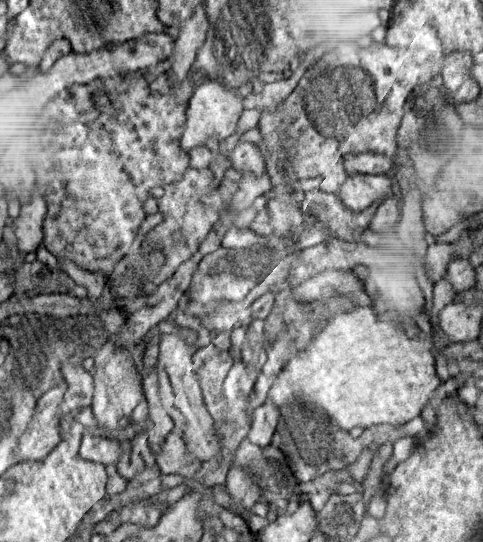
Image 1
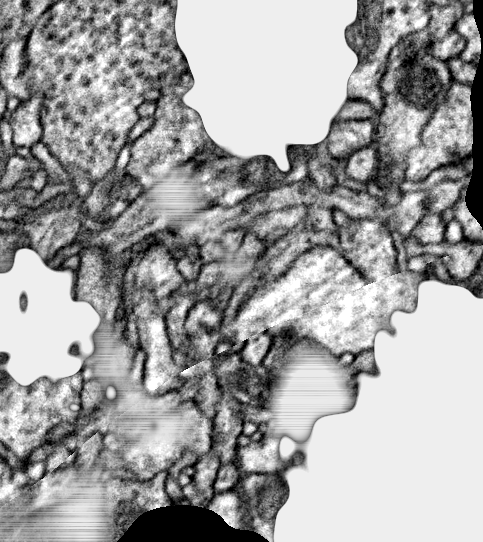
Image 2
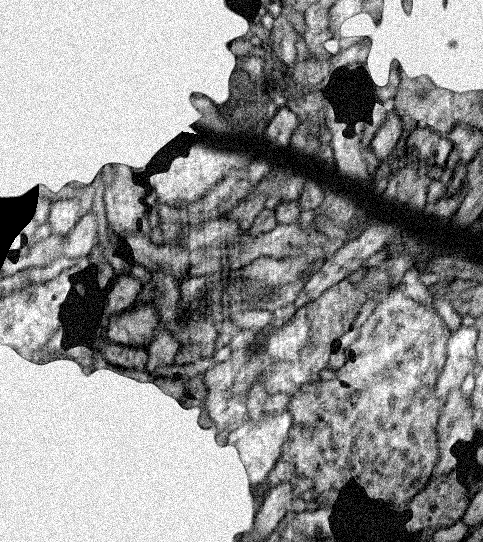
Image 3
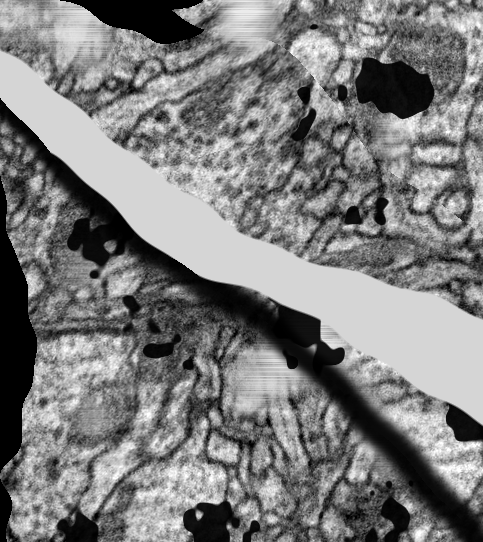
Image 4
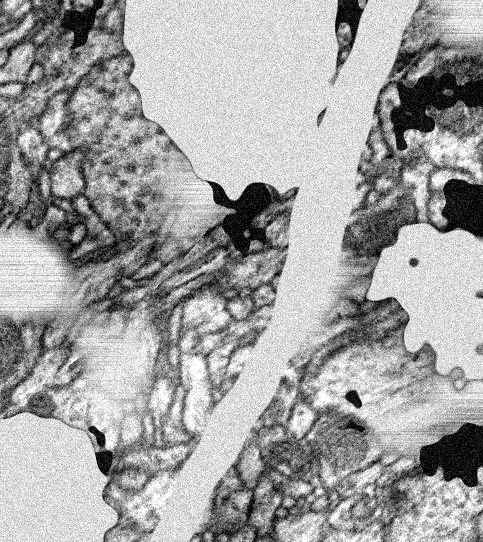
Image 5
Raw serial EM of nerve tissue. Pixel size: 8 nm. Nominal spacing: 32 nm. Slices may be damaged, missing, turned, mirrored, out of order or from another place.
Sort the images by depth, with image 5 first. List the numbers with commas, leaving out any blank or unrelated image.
5, 2, 3, 1, 4

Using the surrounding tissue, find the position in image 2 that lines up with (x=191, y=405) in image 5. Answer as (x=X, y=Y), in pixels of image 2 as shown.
(x=151, y=368)

